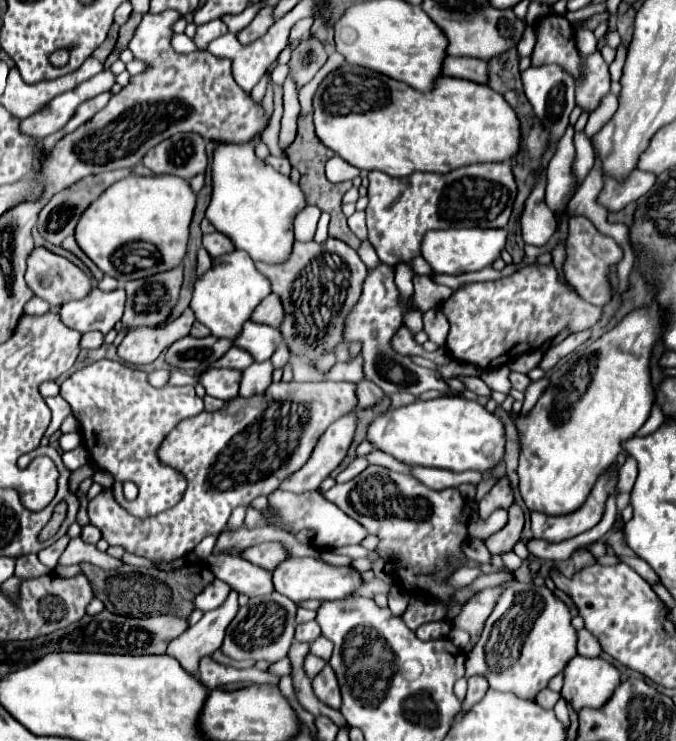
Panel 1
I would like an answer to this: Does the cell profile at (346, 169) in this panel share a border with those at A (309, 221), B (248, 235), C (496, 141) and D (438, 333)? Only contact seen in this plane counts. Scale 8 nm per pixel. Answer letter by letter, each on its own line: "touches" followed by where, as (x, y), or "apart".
A: apart
B: apart
C: touches (347, 161)
D: apart

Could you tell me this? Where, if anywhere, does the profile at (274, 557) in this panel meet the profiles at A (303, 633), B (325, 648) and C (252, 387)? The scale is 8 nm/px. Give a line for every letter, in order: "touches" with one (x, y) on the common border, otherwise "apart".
A: apart
B: apart
C: apart

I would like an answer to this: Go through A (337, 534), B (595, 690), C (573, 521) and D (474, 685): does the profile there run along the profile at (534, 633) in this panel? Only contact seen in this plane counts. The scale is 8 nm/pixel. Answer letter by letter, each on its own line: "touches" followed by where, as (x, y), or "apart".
A: apart
B: touches (567, 663)
C: apart
D: touches (483, 676)

